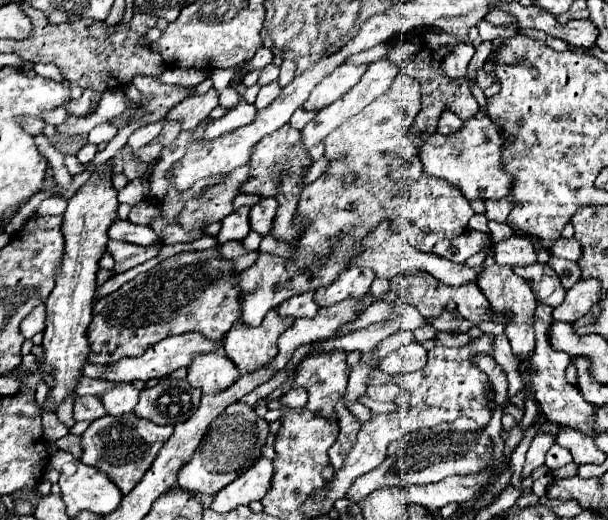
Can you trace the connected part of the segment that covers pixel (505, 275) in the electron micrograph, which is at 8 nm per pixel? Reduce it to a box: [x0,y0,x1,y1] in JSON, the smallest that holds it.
[478,254,536,360]

